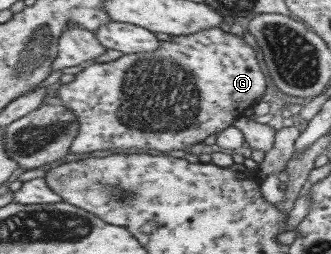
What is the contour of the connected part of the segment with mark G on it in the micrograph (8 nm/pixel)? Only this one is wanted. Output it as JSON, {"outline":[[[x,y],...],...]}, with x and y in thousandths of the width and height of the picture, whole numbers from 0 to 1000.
{"outline":[[[665,106],[619,114],[580,134],[559,146],[523,142],[517,161],[486,169],[486,193],[456,201],[456,209],[381,217],[347,232],[347,240],[329,240],[329,248],[260,252],[245,283],[224,295],[221,319],[184,331],[163,398],[181,402],[208,441],[221,441],[227,465],[239,472],[239,488],[245,488],[245,508],[215,559],[215,602],[239,610],[239,602],[275,602],[278,594],[317,594],[317,587],[417,587],[420,602],[450,602],[456,587],[489,598],[559,587],[559,579],[592,563],[610,563],[631,531],[668,524],[668,516],[701,496],[704,476],[713,476],[716,465],[737,457],[740,433],[764,425],[789,394],[801,350],[807,350],[807,311],[789,256],[782,256],[776,201],[758,177],[746,177],[737,146],[716,146],[716,138],[701,138],[698,126],[671,122]]]}

